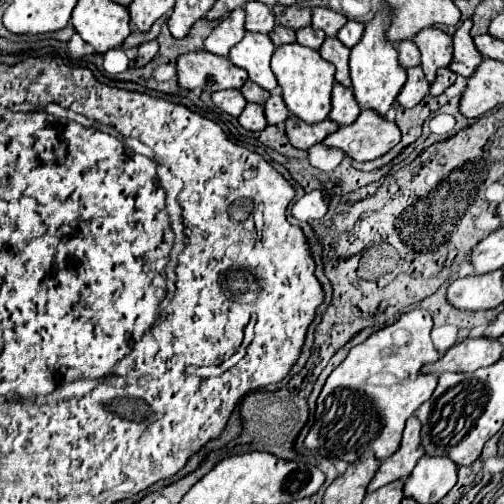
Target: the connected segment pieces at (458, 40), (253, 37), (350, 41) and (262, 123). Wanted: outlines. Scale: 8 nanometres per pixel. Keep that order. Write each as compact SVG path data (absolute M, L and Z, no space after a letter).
M464 20L460 24L460 28L454 32L454 58L450 62L450 68L456 74L462 76L472 76L478 70L478 64L482 62L482 54L476 50L472 36L470 36L470 28L472 28L472 20Z
M246 32L246 36L230 50L230 60L248 72L248 78L254 80L264 90L276 88L276 76L270 68L270 58L274 54L274 42L268 34Z
M348 20L348 24L338 32L338 40L342 40L348 48L352 48L354 44L358 44L362 32L364 32L364 24L362 22Z
M246 104L244 112L238 116L238 122L246 128L246 130L264 130L266 128L266 116L264 116L264 108L262 104Z

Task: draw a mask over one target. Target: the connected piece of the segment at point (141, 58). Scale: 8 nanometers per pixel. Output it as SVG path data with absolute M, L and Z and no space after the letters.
M150 40L140 44L138 48L138 58L136 58L136 66L146 66L158 52L158 40Z

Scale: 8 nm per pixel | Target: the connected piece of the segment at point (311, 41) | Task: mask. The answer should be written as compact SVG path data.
M312 26L300 28L300 30L296 32L296 42L302 44L302 46L308 46L308 48L314 48L314 50L318 50L318 48L322 46L324 38L326 38L326 34L324 34L324 32L318 32L318 30L312 28Z

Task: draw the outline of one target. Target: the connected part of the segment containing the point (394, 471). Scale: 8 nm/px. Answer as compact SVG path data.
M412 416L406 422L404 434L402 434L402 444L400 444L398 452L394 452L386 460L382 460L378 472L374 474L374 480L370 480L370 484L368 484L368 492L374 492L380 486L390 484L394 480L404 480L406 476L410 476L410 472L414 470L416 462L422 456L424 456L424 450L420 444L420 422Z

